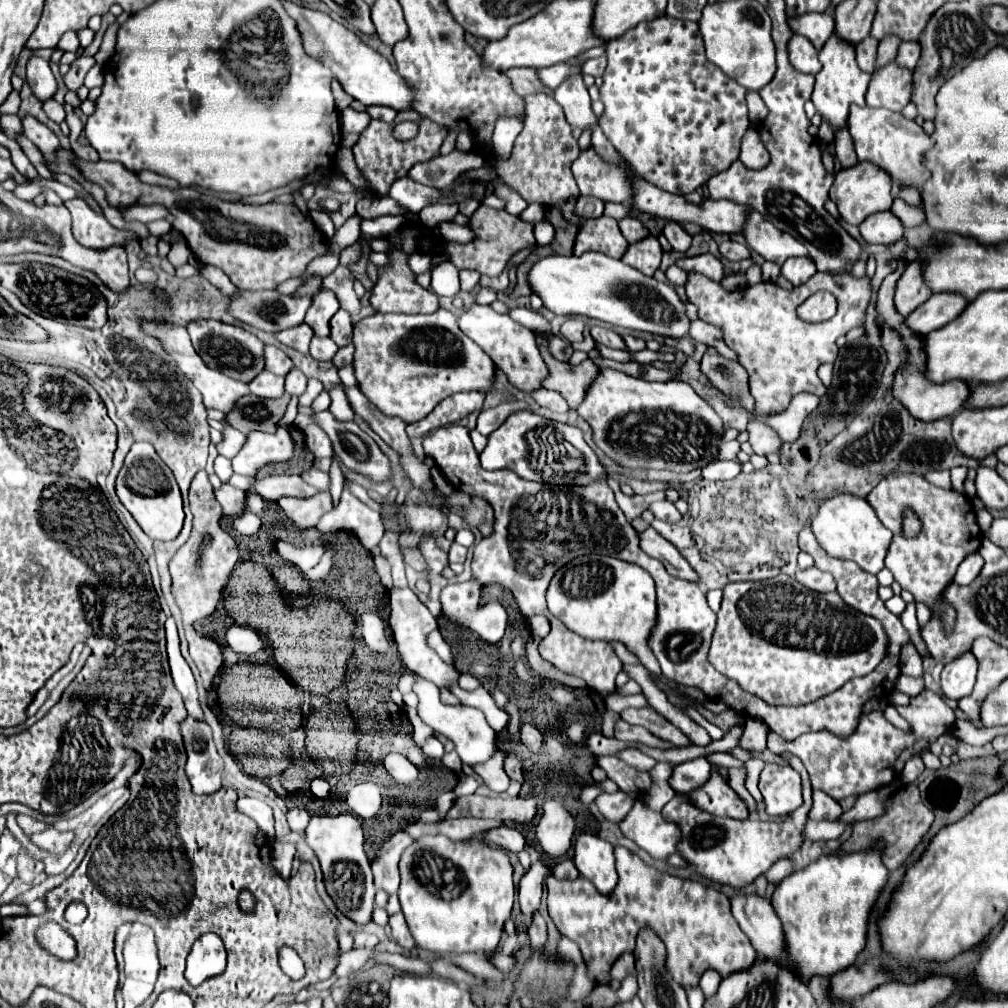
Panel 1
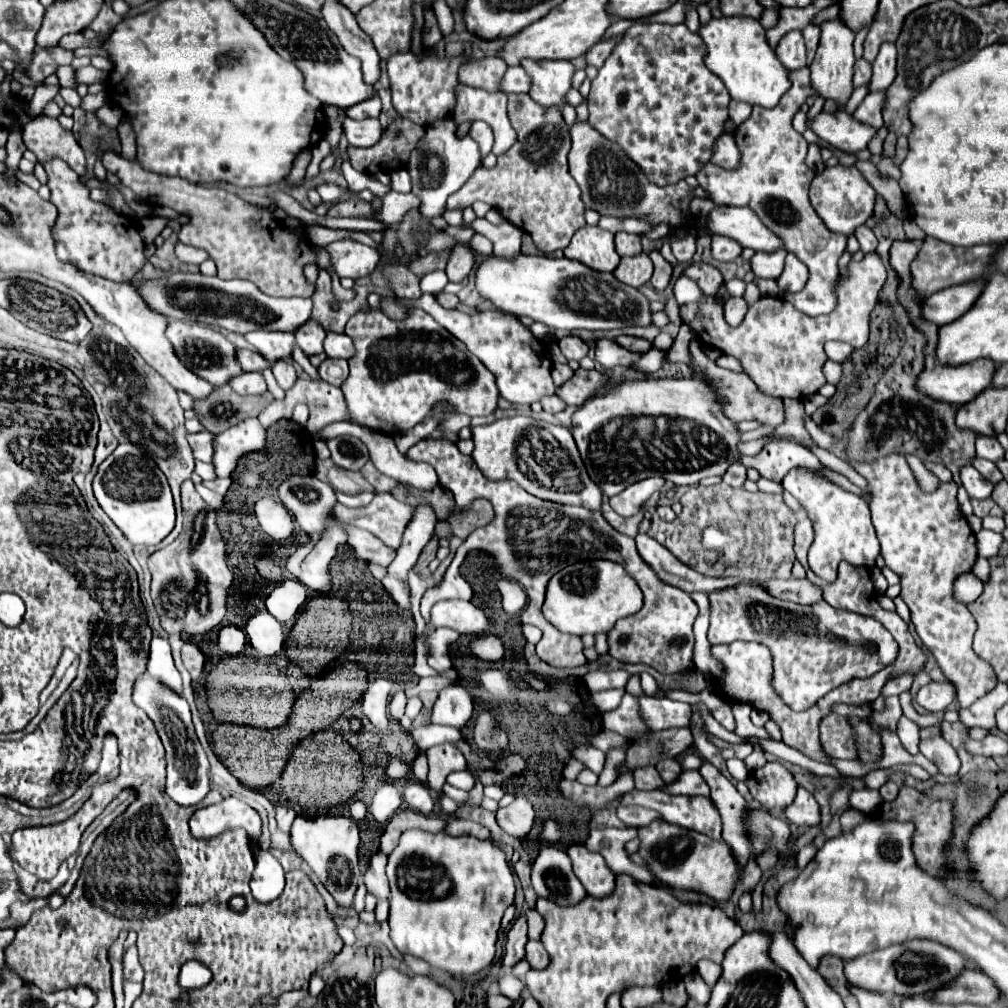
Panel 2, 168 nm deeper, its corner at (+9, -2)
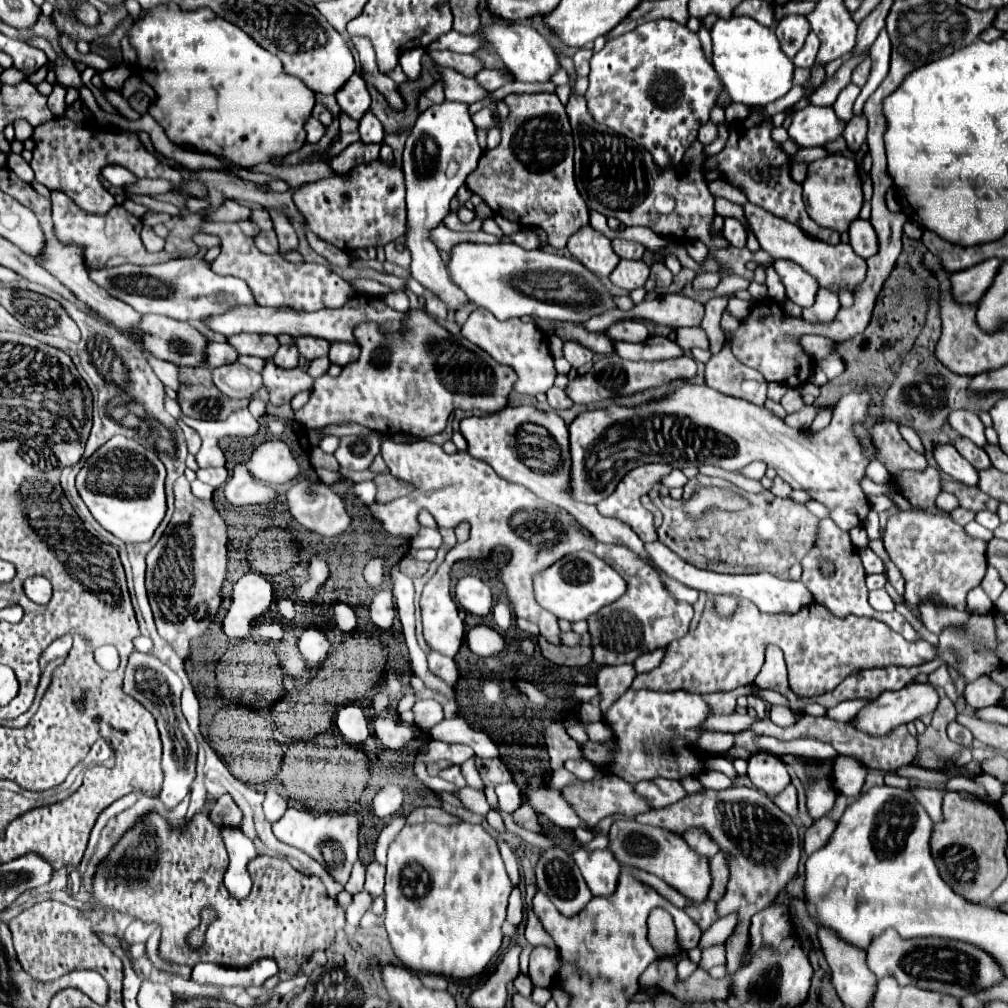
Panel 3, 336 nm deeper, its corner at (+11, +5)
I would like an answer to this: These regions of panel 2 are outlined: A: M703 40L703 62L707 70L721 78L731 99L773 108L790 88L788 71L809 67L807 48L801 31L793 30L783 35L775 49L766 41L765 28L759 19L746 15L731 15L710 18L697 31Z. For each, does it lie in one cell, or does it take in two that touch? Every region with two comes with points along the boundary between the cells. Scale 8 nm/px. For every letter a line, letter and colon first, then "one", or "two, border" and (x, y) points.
A: two, border (775, 49), (775, 56), (789, 70)

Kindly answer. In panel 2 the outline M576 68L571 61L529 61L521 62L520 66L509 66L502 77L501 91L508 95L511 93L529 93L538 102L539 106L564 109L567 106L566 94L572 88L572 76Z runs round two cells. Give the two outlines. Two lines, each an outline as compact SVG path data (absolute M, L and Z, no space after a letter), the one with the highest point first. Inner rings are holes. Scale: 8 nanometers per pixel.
M571 61L521 62L522 68L533 82L529 95L539 106L564 109L566 94L572 88L572 76L576 68Z
M509 66L502 77L501 91L508 95L511 93L529 93L533 86L532 79L522 66Z

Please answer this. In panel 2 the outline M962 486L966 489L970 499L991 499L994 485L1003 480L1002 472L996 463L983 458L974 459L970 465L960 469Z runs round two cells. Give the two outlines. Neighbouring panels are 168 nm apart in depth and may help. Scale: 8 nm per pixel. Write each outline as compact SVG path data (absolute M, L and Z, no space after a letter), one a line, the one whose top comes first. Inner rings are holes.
M976 457L970 465L977 468L980 474L982 474L984 478L987 478L987 480L992 482L994 485L1003 480L1002 472L1000 472L998 466L996 466L996 463L991 460Z
M965 465L960 469L962 486L966 489L970 499L986 500L991 499L994 484L984 478L982 474L972 465Z

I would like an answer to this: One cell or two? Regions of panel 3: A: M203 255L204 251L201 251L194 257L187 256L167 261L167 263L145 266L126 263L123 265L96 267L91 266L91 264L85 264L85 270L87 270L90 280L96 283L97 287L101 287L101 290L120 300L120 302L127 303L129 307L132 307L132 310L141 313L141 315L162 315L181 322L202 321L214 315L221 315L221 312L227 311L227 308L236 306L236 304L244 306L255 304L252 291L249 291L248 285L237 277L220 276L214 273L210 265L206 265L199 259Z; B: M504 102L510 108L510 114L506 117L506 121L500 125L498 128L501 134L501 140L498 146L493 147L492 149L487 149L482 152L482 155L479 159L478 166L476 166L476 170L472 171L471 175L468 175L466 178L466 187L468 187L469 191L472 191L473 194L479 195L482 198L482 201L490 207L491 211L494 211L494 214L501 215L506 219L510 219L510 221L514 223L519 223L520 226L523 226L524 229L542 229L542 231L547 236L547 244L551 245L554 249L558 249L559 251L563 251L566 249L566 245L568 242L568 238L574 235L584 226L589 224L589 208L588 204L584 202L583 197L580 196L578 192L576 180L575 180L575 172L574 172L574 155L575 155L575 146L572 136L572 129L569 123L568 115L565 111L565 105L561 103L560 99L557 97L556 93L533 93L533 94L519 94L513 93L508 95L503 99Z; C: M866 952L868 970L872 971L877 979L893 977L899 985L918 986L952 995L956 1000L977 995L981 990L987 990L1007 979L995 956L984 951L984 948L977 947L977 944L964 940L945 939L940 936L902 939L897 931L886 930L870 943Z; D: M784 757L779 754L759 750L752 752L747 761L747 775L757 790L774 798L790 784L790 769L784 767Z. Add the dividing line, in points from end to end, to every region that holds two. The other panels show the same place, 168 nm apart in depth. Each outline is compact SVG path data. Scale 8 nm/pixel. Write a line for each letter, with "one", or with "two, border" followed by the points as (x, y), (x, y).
A: one
B: one
C: one
D: one

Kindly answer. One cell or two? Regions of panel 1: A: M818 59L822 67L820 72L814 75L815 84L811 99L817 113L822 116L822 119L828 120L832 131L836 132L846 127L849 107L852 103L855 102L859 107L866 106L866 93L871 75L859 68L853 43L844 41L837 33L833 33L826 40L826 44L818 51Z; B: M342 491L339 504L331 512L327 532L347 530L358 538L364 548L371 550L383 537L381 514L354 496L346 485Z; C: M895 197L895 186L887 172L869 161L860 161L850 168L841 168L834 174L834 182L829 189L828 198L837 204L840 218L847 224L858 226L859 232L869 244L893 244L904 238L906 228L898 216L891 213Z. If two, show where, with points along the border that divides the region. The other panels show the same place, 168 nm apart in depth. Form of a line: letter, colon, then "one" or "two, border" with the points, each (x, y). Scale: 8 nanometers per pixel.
A: one
B: one
C: two, border (889, 210), (871, 213), (859, 226)

